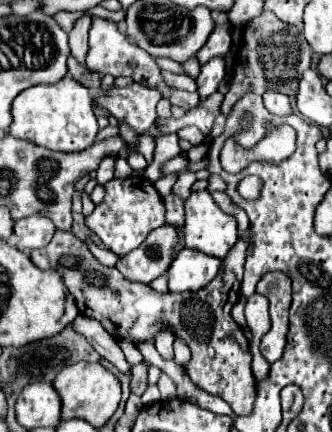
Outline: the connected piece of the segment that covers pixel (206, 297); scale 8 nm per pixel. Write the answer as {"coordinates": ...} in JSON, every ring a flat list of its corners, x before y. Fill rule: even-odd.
{"coordinates":[[214,192,214,202,220,204,220,208,224,208,226,214,232,214,236,218,240,238,234,244,234,248,228,252,228,256,224,258,222,272,216,276,216,280,212,280,206,288,202,288,198,292,158,294,156,290,152,290,150,286,146,286,142,282,126,280,116,268,102,266,92,256,88,244,84,240,78,240,72,232,56,230,56,234,48,246,30,252,30,260,36,266,40,266,42,270,60,272,68,292,76,300,78,310,82,314,94,316,110,336,138,344,138,342,154,342,156,334,160,330,174,332,192,350,192,360,188,366,190,378,198,386,206,388,210,394,218,394,228,404,234,404,232,410,236,416,248,416,252,412,254,400,256,400,256,378,250,368,252,354,248,350,248,338,246,338,244,330,232,320,230,310,240,300,240,282,242,282,244,260,246,260,246,250,248,250,250,222,248,222,246,212,240,206,236,206,234,202,230,202,230,198,224,192],[64,256,76,258,76,266,72,266,72,268,62,266,60,260],[138,318,140,318,140,324,142,324,142,318,146,318,146,326,144,324,140,326,140,338,134,340,134,338,130,338,130,330,134,328],[232,356,242,356,242,366,238,366,238,358,232,358]]}

